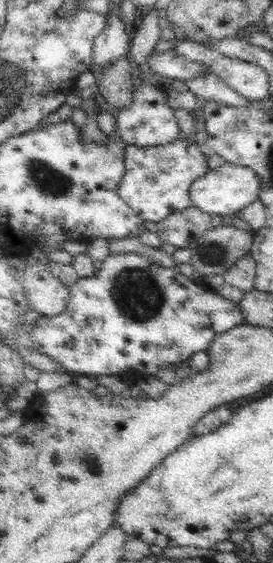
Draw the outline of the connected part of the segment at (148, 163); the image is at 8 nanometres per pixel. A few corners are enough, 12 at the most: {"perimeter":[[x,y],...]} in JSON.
{"perimeter":[[172,143],[127,144],[117,192],[144,221],[191,206],[206,156]]}

